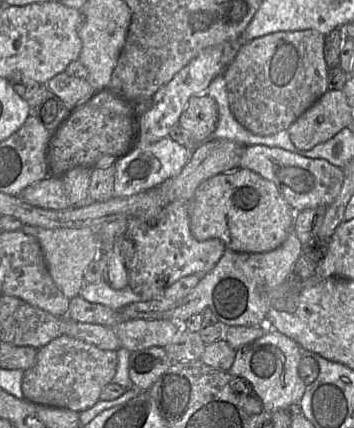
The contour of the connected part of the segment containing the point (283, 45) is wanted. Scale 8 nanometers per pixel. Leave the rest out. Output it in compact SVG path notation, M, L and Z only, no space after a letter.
M313 29L280 31L243 44L223 77L229 108L246 130L260 136L287 130L329 90L325 37Z

